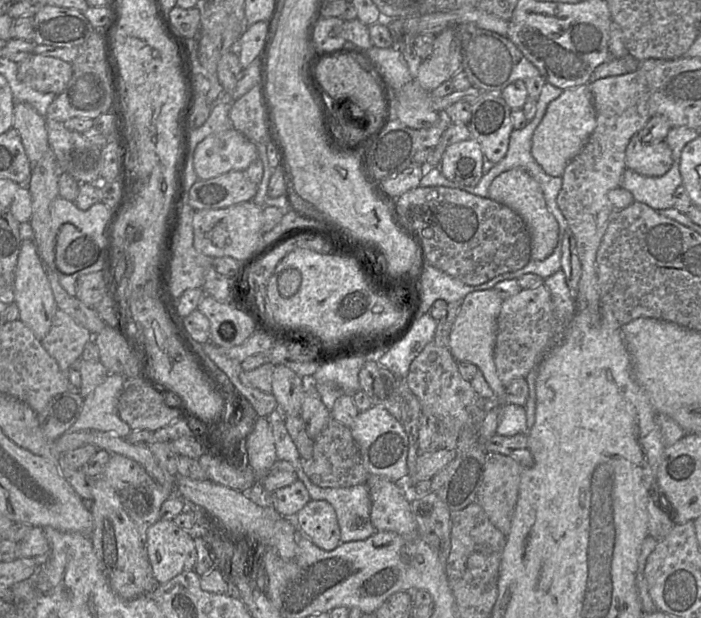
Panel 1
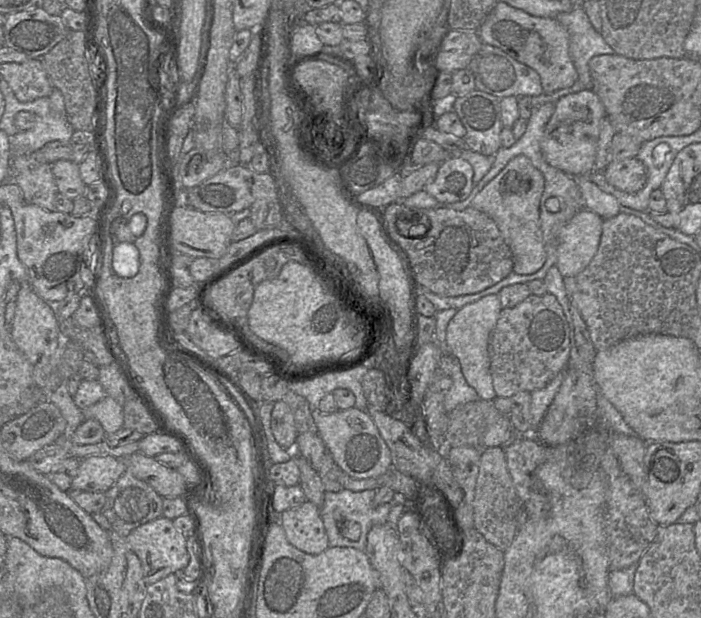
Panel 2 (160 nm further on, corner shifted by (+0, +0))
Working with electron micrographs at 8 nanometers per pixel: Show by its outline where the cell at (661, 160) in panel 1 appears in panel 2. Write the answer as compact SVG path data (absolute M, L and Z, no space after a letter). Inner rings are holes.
M636 157L614 160L603 171L606 181L627 193L634 193L647 182L647 169Z

